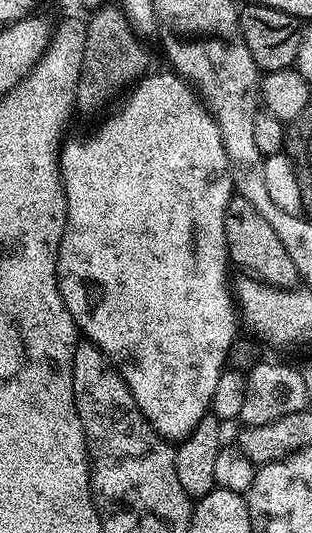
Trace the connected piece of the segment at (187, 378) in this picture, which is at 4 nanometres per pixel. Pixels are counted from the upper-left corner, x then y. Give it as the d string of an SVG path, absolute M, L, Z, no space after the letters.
M175 71L155 72L148 72L135 81L130 86L131 94L124 99L123 106L116 113L109 114L88 137L64 140L59 150L59 174L67 200L67 226L59 248L59 290L65 299L69 315L73 315L76 330L111 358L115 368L133 391L133 399L137 399L137 407L141 407L145 419L149 419L149 423L162 437L178 443L189 436L203 417L208 416L217 379L221 379L227 365L229 347L241 333L241 313L233 296L232 282L227 282L229 258L225 213L233 196L233 186L231 164L225 155L221 131L217 127L215 116L211 114L191 81Z

